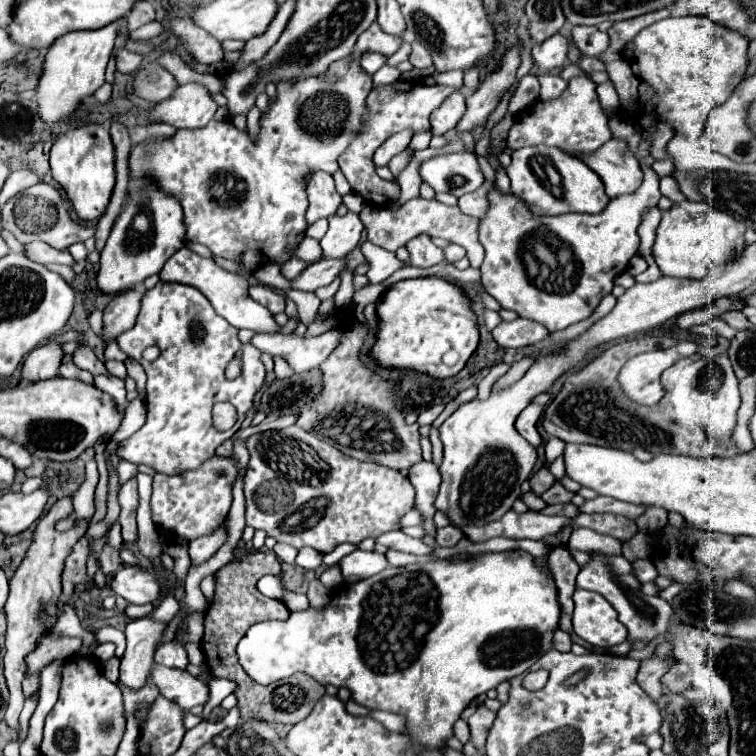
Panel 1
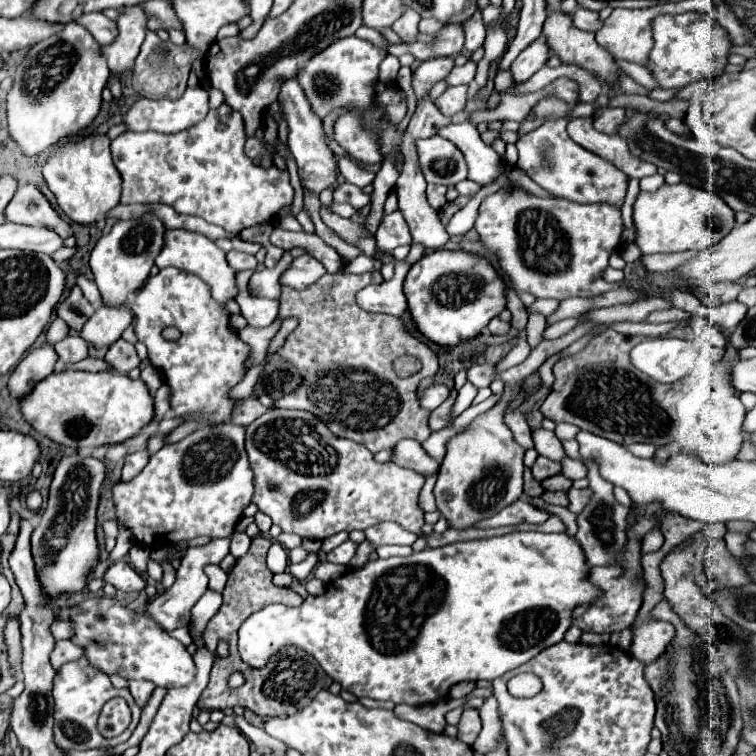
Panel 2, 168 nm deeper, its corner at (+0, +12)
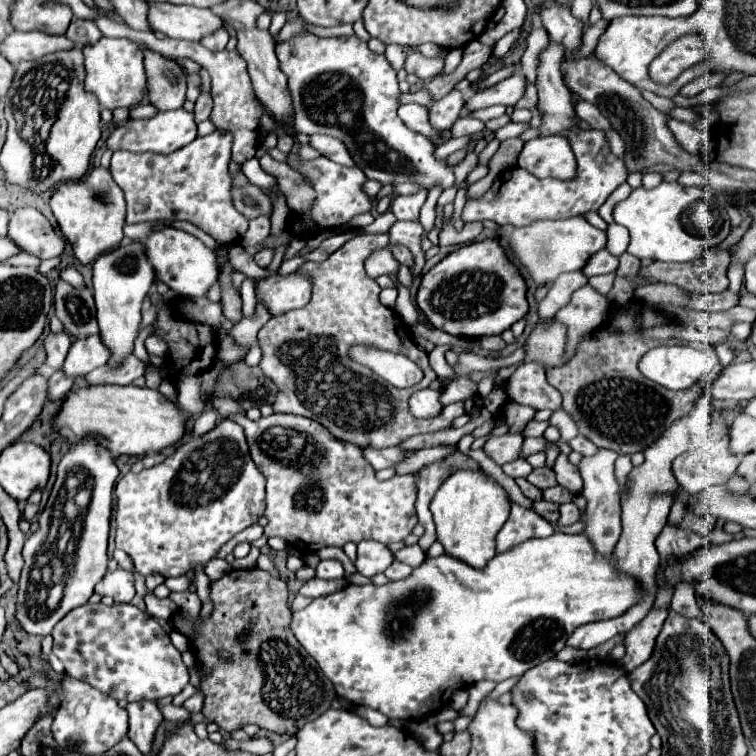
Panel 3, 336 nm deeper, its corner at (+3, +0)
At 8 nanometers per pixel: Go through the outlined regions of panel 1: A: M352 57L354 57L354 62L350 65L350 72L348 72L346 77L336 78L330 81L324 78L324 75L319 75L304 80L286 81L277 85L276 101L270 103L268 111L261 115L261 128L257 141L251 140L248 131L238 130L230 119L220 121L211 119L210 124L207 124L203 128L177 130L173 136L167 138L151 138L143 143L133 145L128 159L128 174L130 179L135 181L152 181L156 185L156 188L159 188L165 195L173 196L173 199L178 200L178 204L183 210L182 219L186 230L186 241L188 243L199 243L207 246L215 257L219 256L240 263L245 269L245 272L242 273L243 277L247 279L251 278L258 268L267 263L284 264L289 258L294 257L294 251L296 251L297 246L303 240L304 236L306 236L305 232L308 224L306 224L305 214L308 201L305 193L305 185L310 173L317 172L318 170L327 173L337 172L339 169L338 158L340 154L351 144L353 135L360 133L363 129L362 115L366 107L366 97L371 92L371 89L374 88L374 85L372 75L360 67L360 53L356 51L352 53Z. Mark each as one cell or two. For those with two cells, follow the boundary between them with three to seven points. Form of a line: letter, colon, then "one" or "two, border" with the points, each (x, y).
A: one

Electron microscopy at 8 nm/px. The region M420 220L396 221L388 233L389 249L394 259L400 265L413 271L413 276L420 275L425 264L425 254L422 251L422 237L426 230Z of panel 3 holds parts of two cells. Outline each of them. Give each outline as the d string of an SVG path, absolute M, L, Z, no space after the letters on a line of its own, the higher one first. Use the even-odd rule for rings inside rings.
M420 220L396 221L392 224L388 233L389 245L406 246L414 255L415 266L413 266L413 276L420 275L425 264L425 254L422 251L422 237L426 230L420 224Z
M389 245L389 249L394 259L396 259L400 265L407 266L411 270L413 269L413 266L415 266L414 255L412 255L412 252L410 252L406 246Z

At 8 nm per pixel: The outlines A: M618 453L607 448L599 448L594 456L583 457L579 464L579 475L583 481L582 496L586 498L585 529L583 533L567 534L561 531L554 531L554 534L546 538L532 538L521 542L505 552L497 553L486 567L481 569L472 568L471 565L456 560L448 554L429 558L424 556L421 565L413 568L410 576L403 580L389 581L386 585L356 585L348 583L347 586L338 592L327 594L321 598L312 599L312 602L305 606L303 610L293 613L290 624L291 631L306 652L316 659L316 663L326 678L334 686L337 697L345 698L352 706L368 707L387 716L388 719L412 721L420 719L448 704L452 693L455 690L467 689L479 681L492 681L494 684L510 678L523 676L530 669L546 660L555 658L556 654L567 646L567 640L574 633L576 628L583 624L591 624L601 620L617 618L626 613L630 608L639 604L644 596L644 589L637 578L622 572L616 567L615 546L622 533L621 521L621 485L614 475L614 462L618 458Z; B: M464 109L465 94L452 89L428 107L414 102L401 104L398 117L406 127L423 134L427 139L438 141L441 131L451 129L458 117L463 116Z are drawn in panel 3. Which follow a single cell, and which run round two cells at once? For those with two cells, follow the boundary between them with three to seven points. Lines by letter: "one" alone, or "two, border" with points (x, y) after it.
A: two, border (584, 532), (593, 547), (600, 554), (612, 554)
B: two, border (427, 107), (428, 122), (440, 131)

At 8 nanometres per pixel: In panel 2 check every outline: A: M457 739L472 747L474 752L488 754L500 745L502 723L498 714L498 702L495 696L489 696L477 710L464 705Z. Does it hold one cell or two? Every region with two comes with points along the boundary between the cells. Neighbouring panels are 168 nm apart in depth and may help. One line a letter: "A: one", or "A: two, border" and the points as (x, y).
A: two, border (478, 709), (481, 728), (472, 746)

